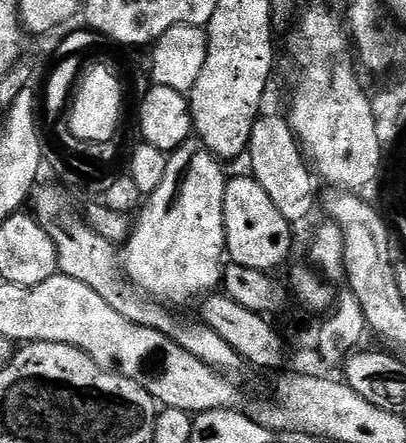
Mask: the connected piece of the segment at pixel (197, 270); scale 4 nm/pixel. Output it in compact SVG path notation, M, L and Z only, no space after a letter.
M188 149L168 154L166 176L162 176L162 184L154 193L147 195L140 219L135 219L122 250L127 276L157 300L188 298L195 286L208 290L204 292L215 291L220 282L220 265L226 262L224 197L229 179L224 178L221 159L211 151Z

